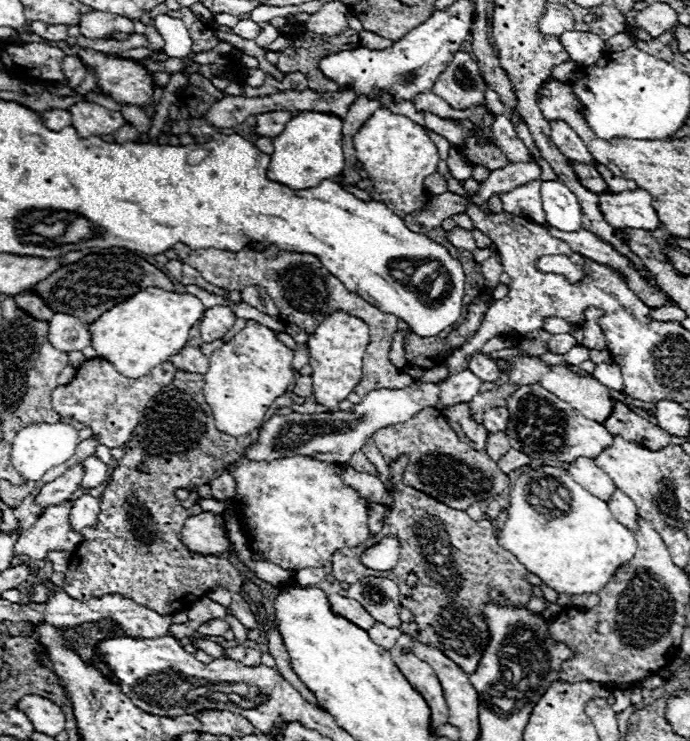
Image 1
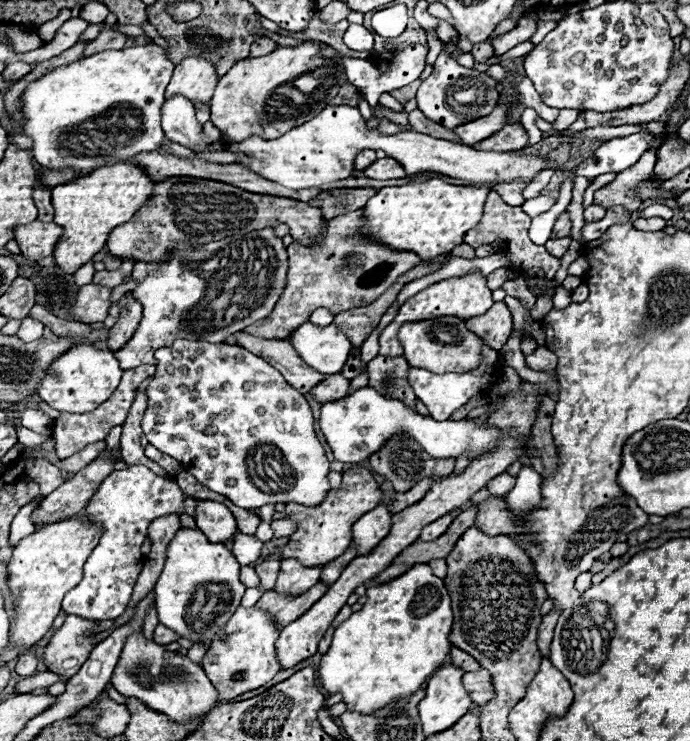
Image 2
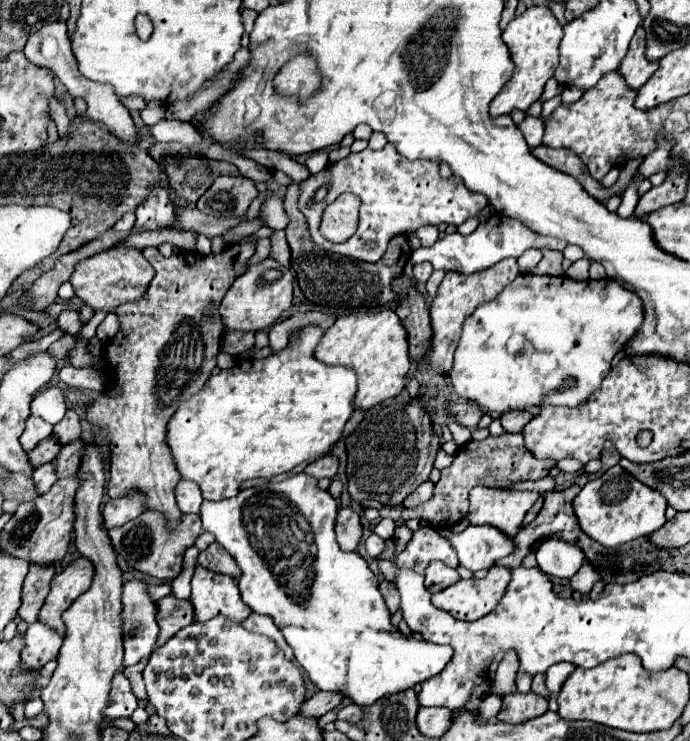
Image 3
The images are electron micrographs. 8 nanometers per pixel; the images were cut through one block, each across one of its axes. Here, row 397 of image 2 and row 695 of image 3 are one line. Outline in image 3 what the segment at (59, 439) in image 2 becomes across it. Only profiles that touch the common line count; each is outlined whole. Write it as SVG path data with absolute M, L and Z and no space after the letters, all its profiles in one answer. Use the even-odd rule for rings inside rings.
M118 672L110 692L110 706L104 710L108 718L130 718L132 712L138 708L138 698L132 694L128 678Z

